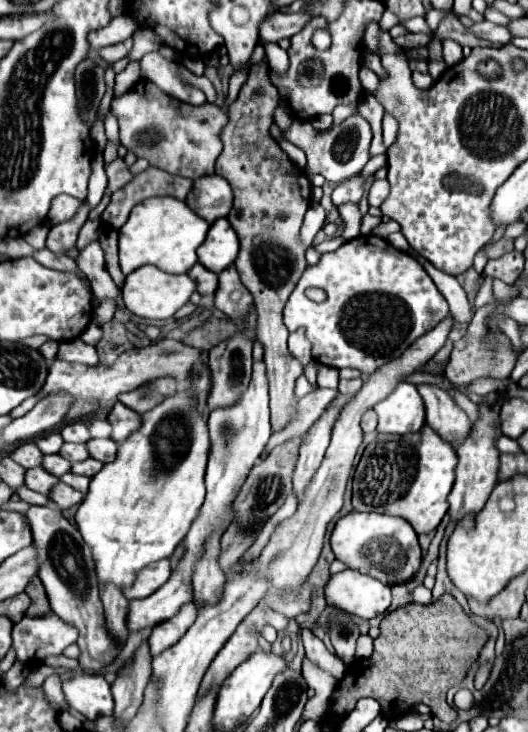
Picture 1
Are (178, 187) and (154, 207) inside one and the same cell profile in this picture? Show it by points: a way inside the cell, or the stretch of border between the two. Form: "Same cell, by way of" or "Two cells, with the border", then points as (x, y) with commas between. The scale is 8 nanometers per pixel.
Two cells, with the border (118, 229), (121, 229), (121, 226), (127, 222), (133, 208), (149, 198), (173, 196), (177, 200), (185, 201)

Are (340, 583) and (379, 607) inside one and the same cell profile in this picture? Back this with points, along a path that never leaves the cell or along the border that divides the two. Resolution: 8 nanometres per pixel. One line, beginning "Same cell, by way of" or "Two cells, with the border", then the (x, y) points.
Same cell, by way of (360, 590)

